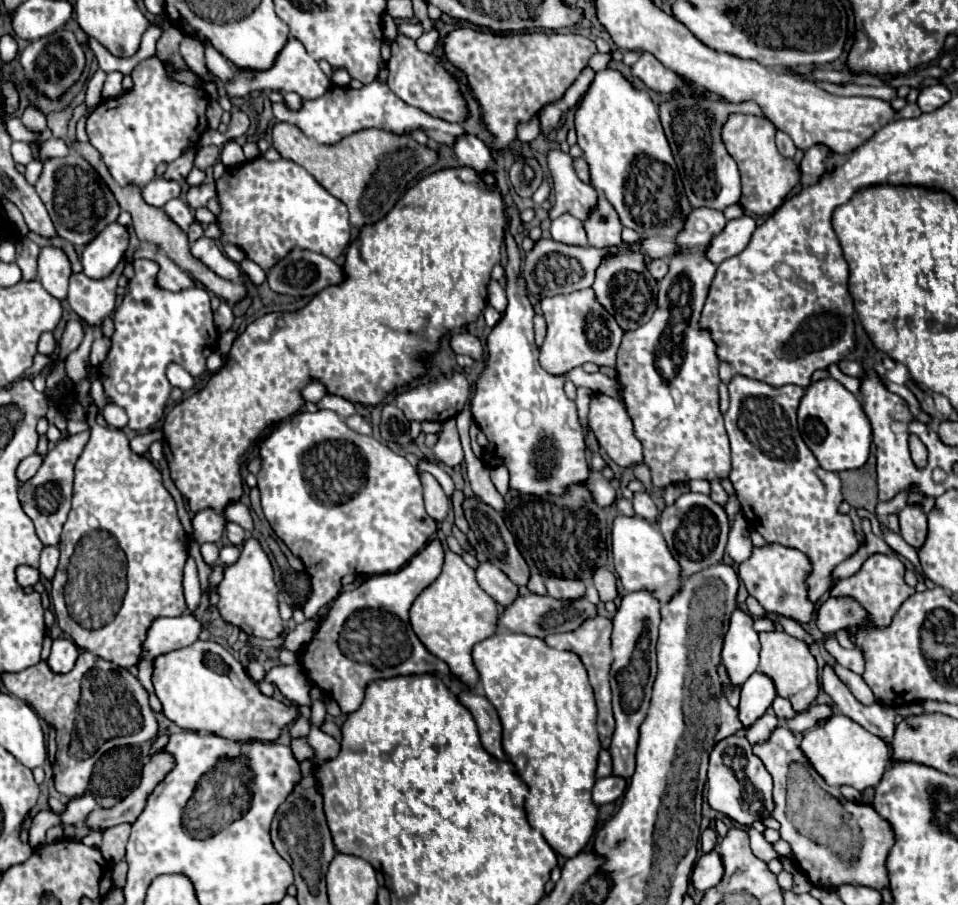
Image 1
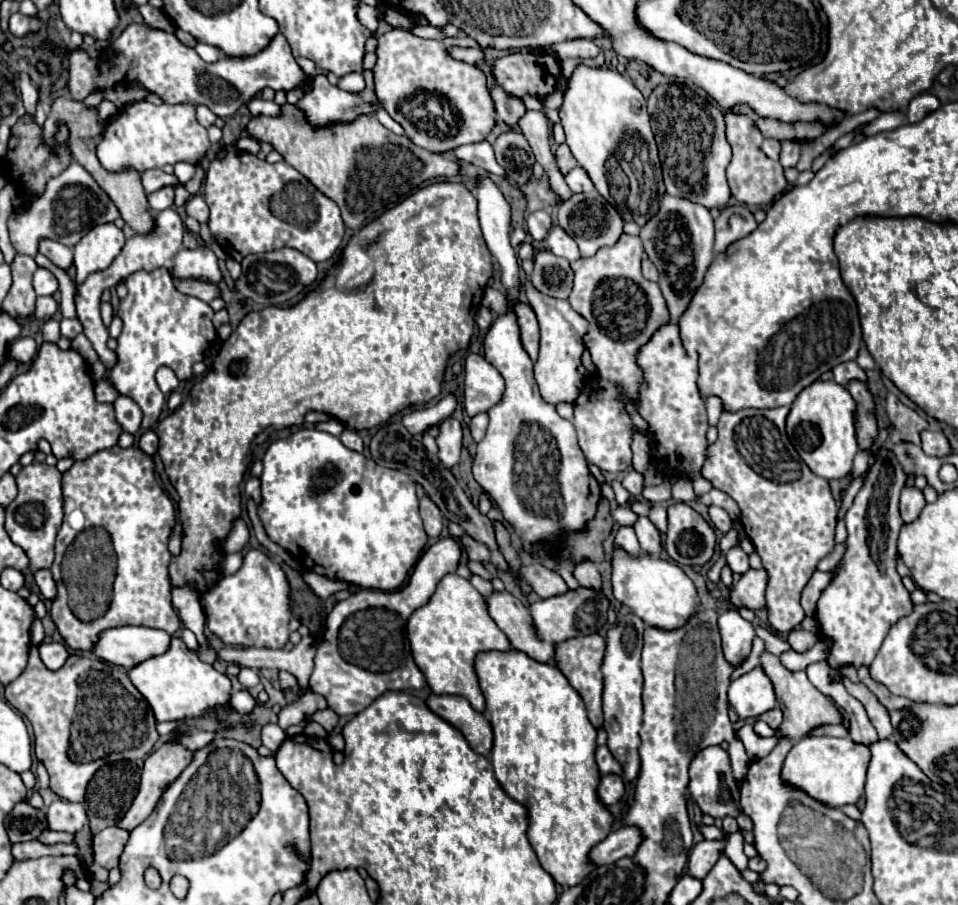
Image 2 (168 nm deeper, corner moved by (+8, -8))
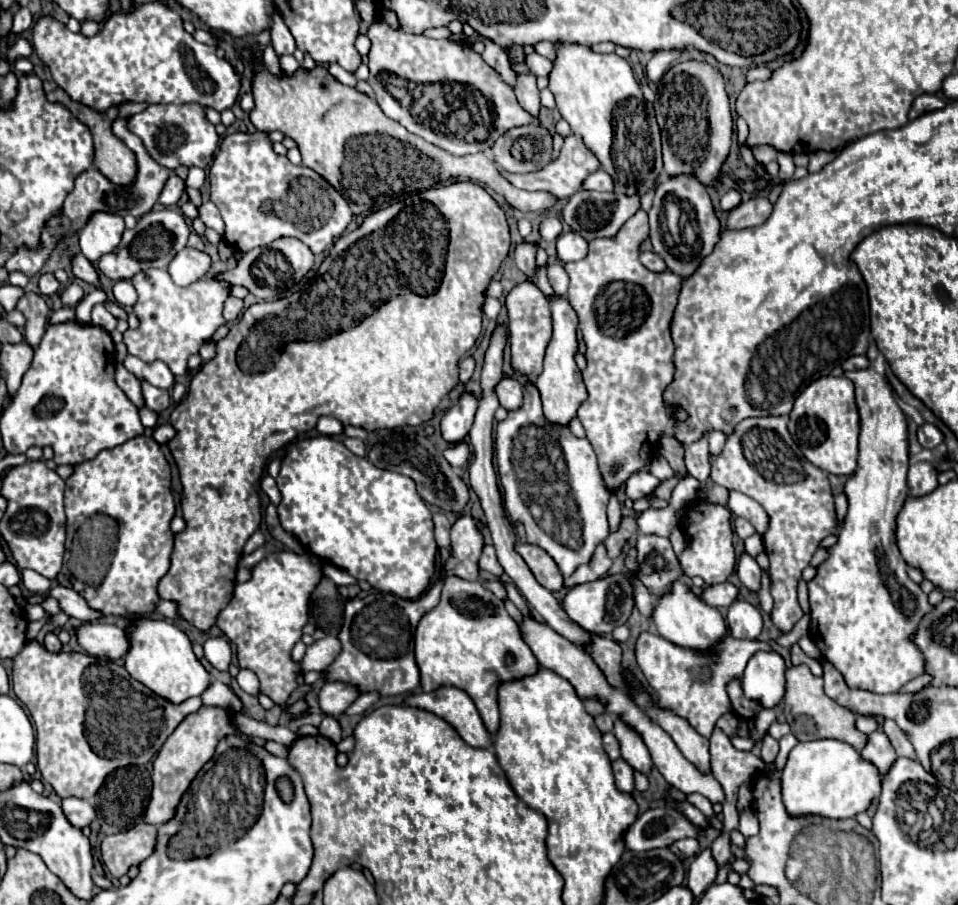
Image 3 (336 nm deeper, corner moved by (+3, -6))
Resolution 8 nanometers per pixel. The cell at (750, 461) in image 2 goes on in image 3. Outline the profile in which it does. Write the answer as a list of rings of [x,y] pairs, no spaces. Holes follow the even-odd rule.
[[[785,416],[745,418],[727,436],[723,450],[719,454],[709,454],[709,464],[711,484],[719,484],[723,488],[751,496],[769,516],[763,544],[771,560],[771,596],[775,600],[771,620],[777,630],[787,634],[803,616],[797,600],[797,584],[801,580],[801,572],[809,566],[821,540],[829,534],[835,534],[837,530],[835,500],[827,472],[813,466],[803,456],[787,430]]]

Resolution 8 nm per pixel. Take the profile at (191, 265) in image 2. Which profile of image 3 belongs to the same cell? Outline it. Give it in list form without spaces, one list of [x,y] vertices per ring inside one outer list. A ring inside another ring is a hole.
[[[183,248],[169,264],[169,274],[177,286],[189,286],[201,280],[211,268],[211,258],[195,248]]]

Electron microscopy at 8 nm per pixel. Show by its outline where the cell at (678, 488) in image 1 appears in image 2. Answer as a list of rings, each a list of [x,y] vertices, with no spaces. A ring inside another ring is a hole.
[[[654,504],[648,518],[662,534],[666,534],[666,506],[664,504]]]

